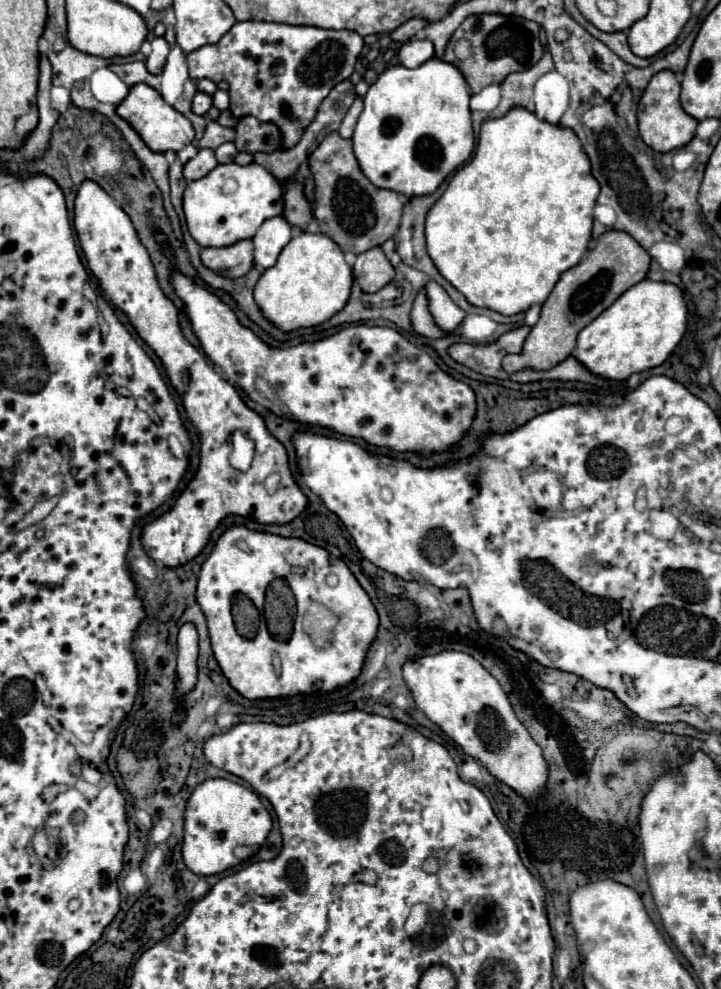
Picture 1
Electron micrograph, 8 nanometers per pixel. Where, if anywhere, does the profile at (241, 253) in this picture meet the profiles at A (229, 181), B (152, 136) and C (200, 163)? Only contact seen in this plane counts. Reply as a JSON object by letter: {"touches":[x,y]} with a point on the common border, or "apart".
{"A":{"touches":[228,244]},"B":"apart","C":"apart"}

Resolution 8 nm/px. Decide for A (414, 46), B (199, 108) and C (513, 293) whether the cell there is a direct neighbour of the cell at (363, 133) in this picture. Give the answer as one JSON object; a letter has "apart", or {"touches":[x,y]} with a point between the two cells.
{"A":{"touches":[416,66]},"B":"apart","C":{"touches":[466,161]}}

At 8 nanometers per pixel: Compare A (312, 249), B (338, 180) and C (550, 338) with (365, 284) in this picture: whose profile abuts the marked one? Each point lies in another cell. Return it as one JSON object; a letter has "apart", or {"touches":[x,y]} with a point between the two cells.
{"A":{"touches":[352,271]},"B":{"touches":[367,250]},"C":"apart"}

